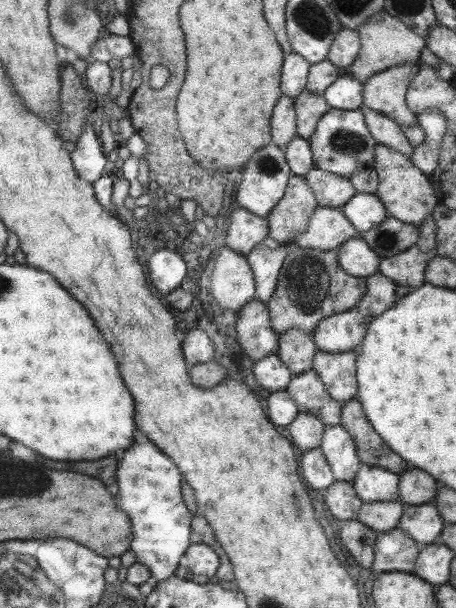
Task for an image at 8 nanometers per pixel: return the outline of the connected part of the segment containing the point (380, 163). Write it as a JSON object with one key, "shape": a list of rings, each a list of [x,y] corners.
{"shape":[[[377,144],[373,170],[379,177],[378,190],[375,194],[383,200],[389,216],[404,223],[416,224],[420,228],[427,218],[433,215],[440,200],[434,193],[429,177],[412,162],[409,156],[394,148]]]}

